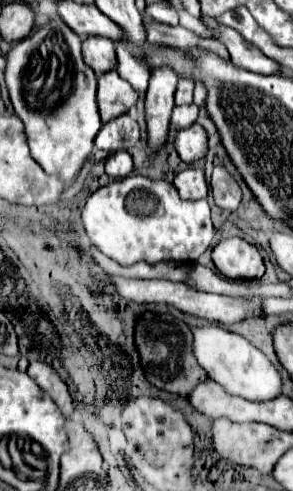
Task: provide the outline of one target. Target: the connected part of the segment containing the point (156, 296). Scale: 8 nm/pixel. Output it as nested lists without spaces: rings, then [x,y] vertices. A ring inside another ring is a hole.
[[[113,277],[115,279],[115,287],[121,293],[121,297],[135,301],[135,303],[167,303],[177,307],[183,313],[191,313],[199,319],[209,319],[209,321],[217,321],[217,323],[225,323],[225,325],[233,325],[239,323],[243,319],[251,319],[251,317],[263,317],[263,299],[261,297],[225,297],[225,295],[213,295],[213,293],[203,293],[203,291],[195,291],[191,287],[187,287],[185,283],[171,283],[171,281],[159,281],[159,279],[151,279],[151,281],[139,281],[139,279],[125,279],[125,277]]]

